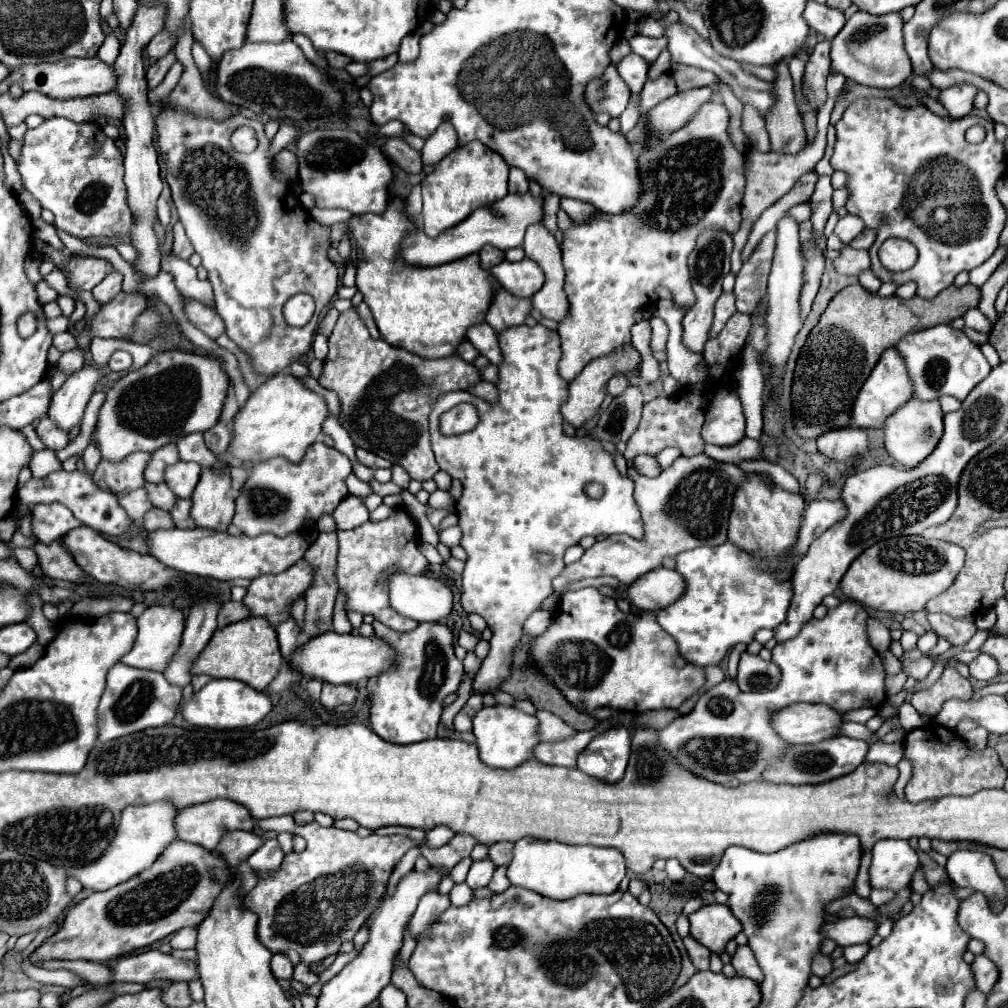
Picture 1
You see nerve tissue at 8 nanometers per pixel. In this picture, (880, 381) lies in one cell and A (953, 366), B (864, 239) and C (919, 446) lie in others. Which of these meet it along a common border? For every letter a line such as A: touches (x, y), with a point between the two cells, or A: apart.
A: touches (906, 371)
B: apart
C: touches (895, 411)

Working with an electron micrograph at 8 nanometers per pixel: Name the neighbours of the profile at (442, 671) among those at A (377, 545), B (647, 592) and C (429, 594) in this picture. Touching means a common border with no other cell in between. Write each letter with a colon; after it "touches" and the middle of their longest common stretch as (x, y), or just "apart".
A: touches (393, 629)
B: apart
C: touches (431, 621)

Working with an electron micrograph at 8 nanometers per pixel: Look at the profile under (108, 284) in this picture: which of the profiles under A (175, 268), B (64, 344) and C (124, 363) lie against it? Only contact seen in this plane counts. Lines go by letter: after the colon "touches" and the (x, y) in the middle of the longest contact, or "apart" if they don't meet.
A: apart
B: apart
C: apart

